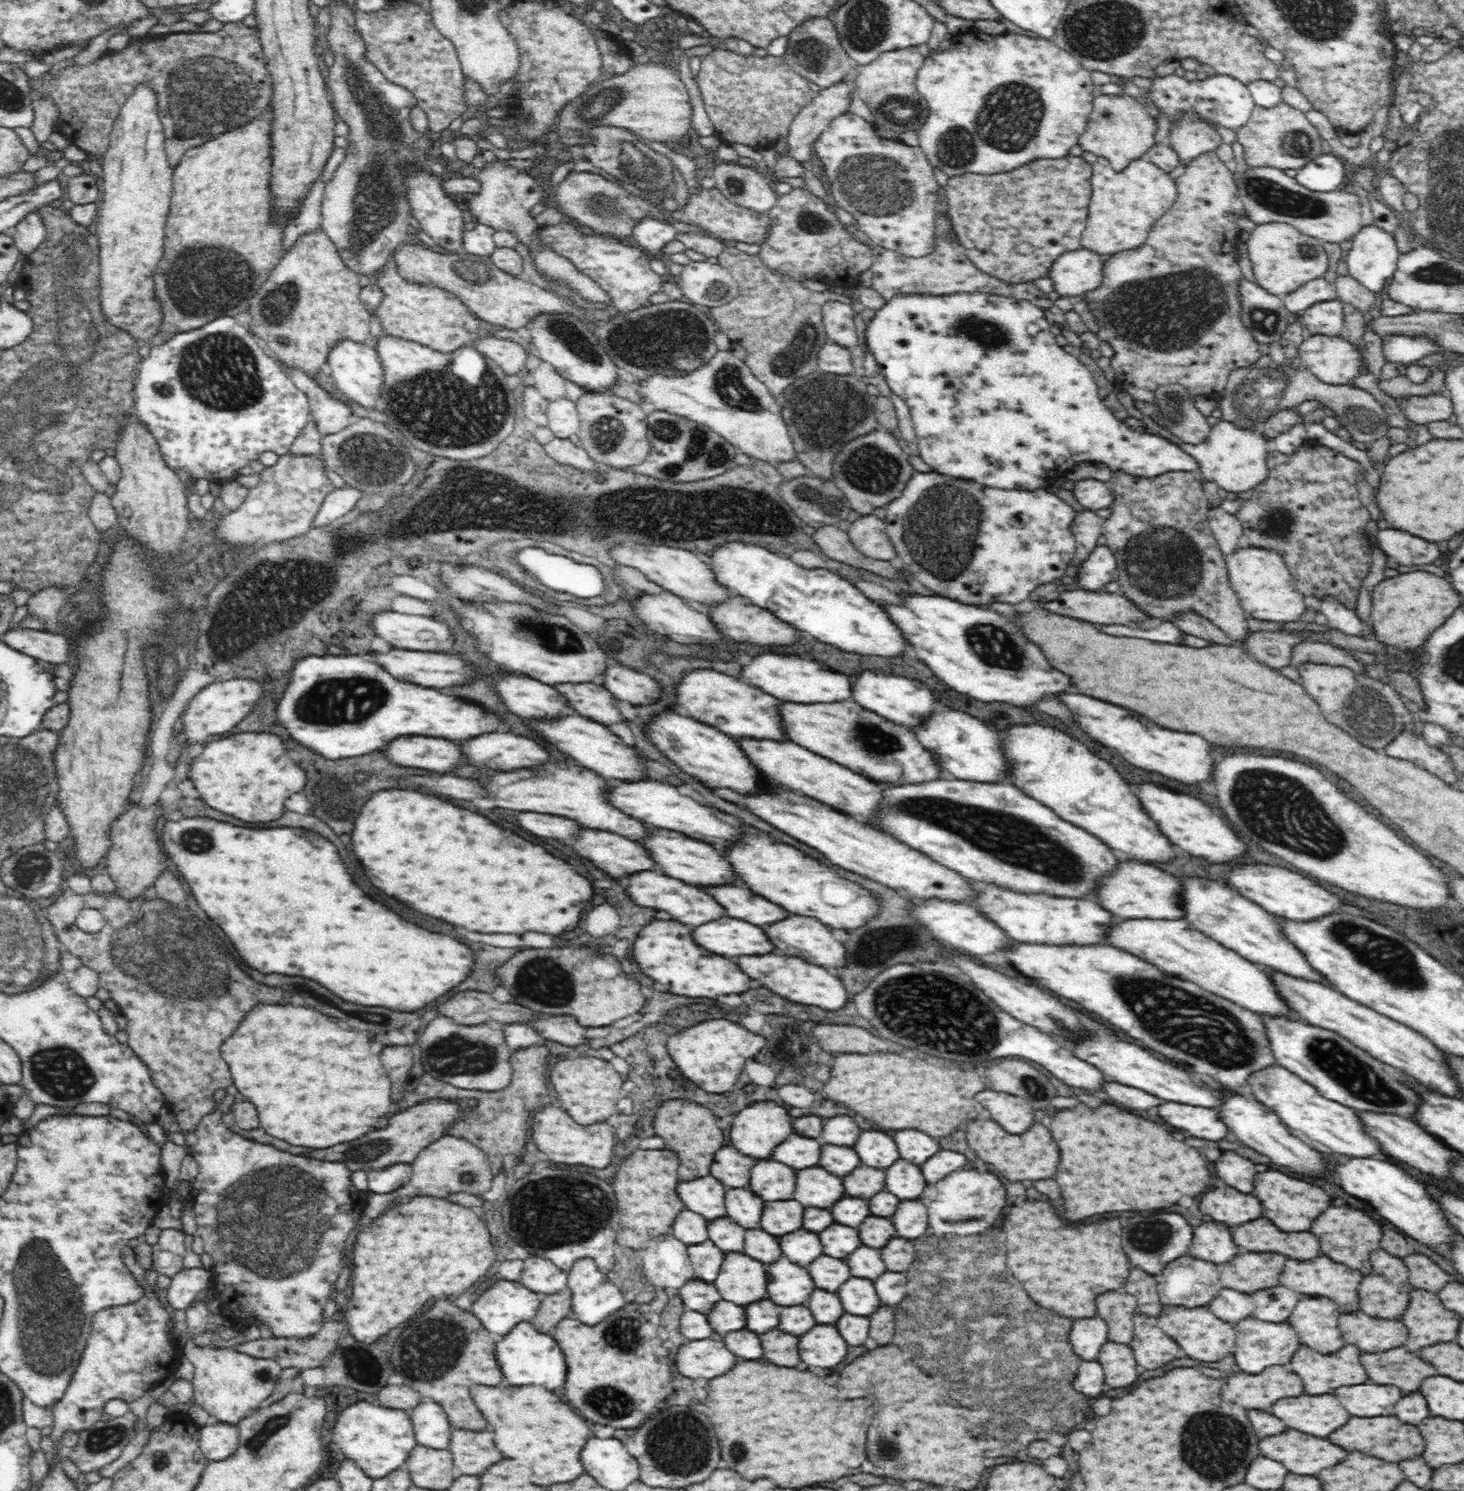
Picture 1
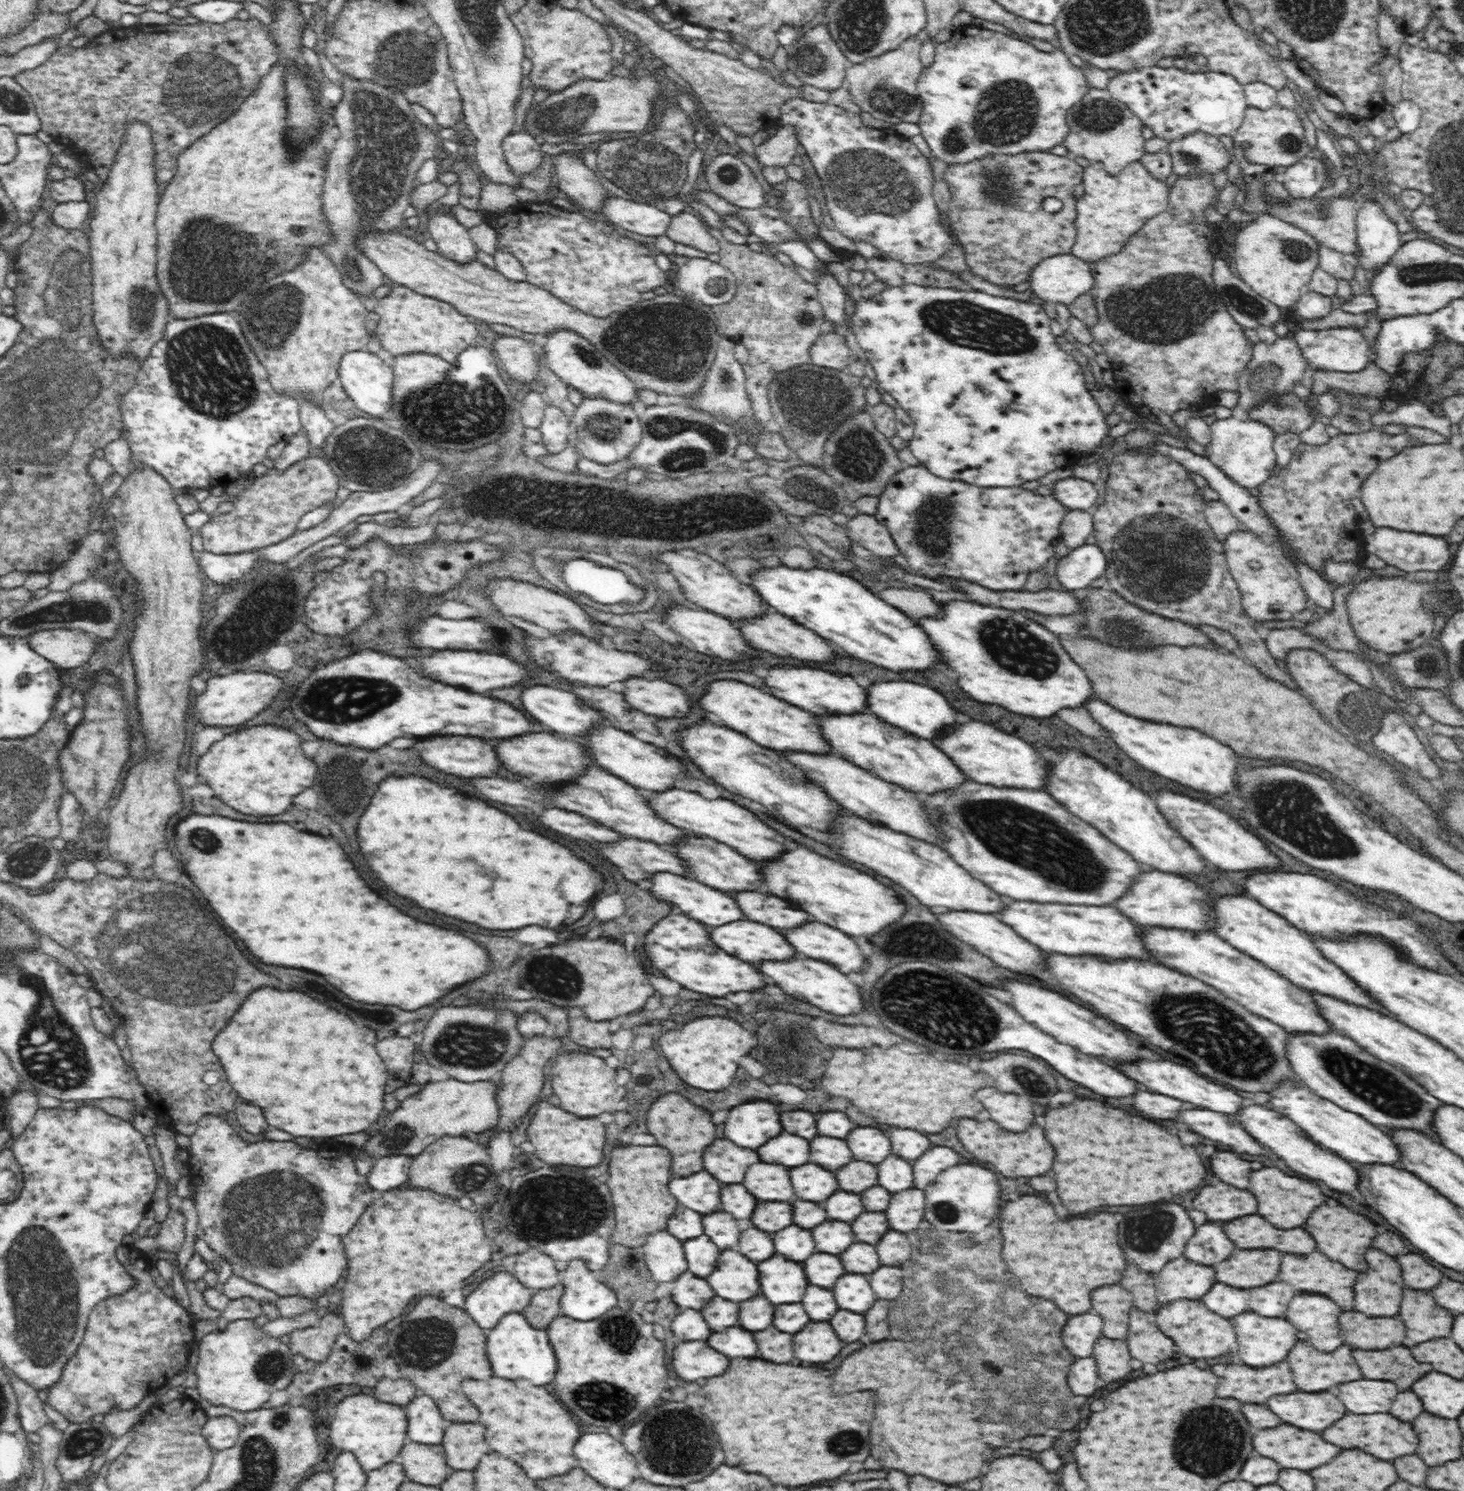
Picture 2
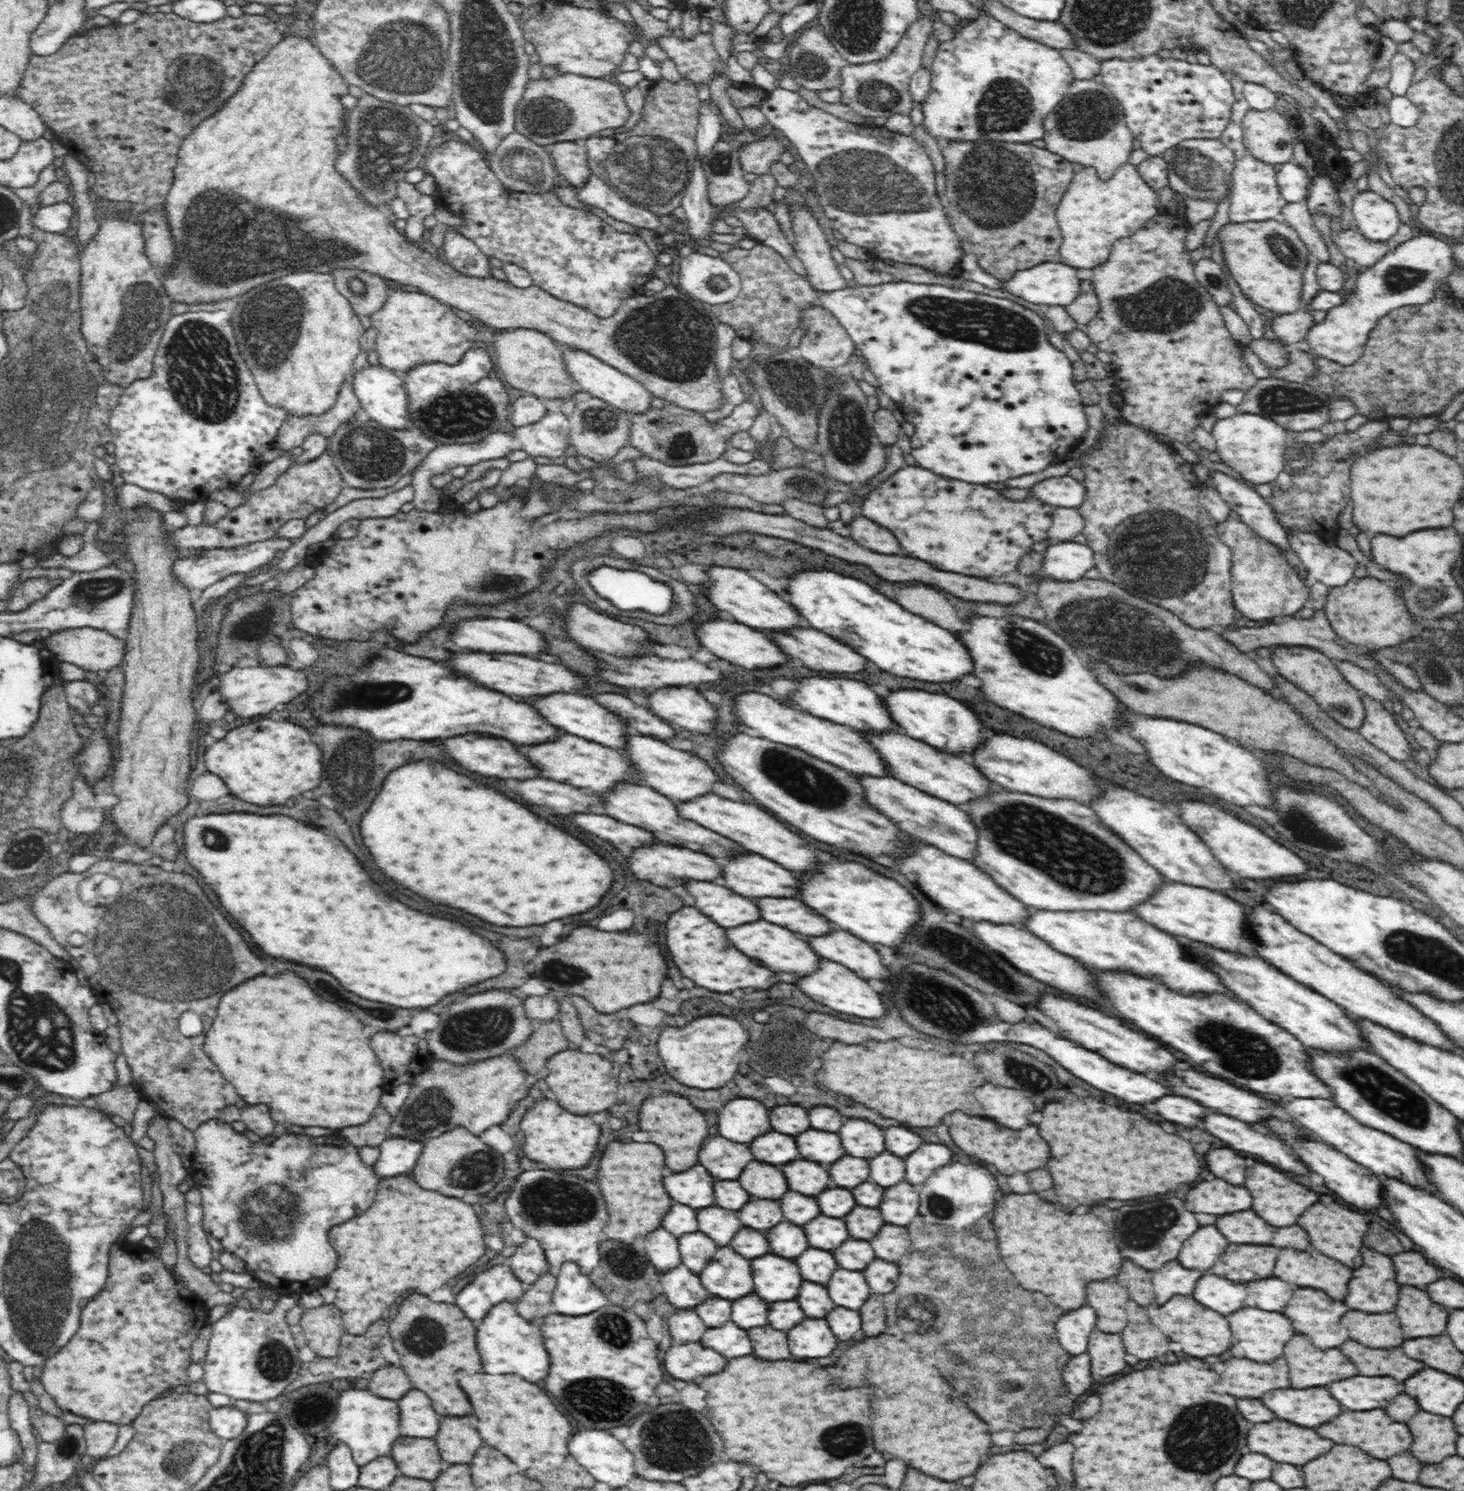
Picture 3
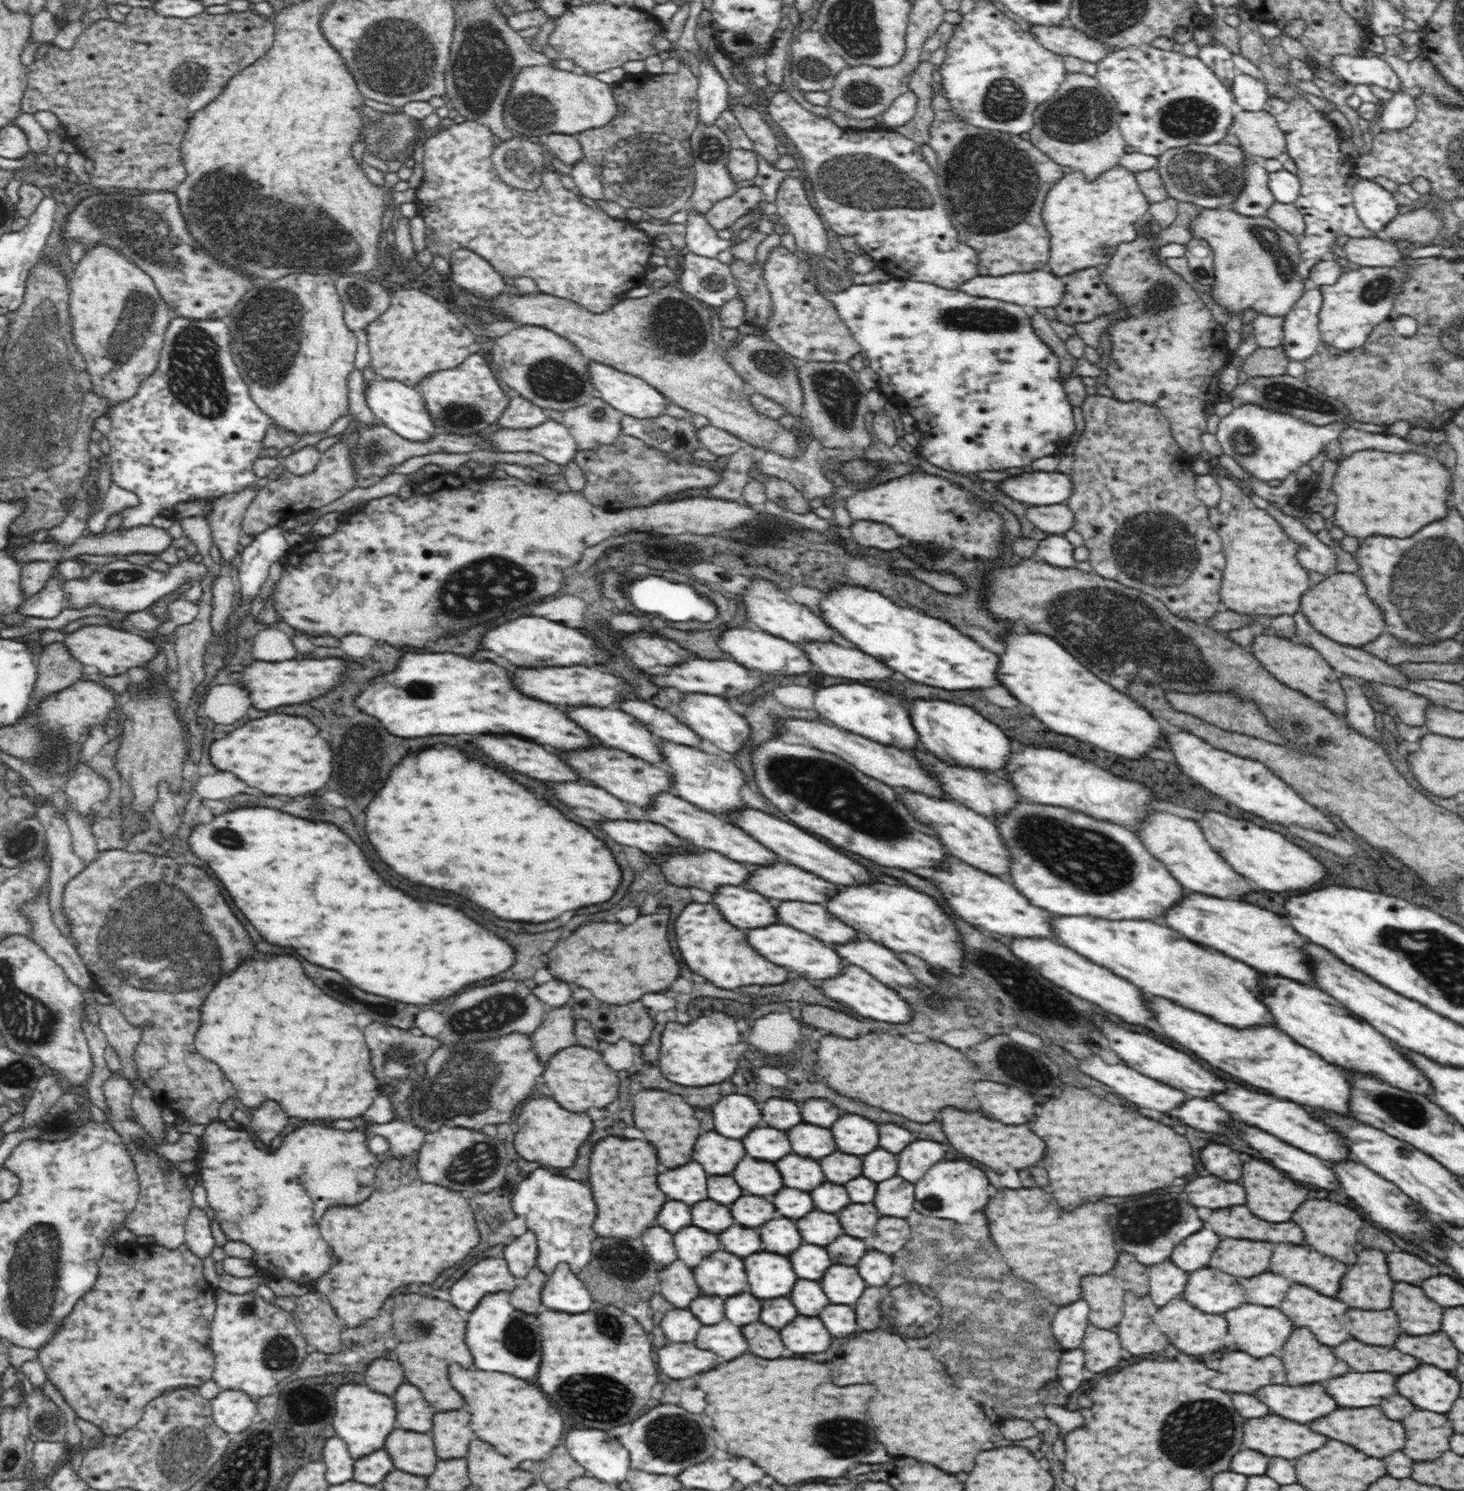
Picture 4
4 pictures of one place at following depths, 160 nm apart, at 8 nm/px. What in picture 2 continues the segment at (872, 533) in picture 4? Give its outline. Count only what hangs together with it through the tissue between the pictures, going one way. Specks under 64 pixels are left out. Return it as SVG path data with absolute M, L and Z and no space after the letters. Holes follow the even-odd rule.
M859 514L852 517L846 524L847 534L854 542L879 556L892 558L898 556L898 548L890 531L874 515Z

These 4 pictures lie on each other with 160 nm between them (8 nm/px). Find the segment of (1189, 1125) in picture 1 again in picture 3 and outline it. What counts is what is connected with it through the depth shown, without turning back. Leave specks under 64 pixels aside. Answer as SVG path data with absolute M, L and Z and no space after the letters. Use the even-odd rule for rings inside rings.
M1210 1114L1204 1118L1204 1126L1210 1134L1220 1138L1234 1150L1254 1154L1286 1172L1296 1172L1300 1176L1308 1174L1306 1168L1302 1168L1302 1164L1294 1160L1294 1152L1290 1152L1290 1148L1286 1148L1282 1140L1256 1132L1246 1122L1228 1118L1224 1114Z

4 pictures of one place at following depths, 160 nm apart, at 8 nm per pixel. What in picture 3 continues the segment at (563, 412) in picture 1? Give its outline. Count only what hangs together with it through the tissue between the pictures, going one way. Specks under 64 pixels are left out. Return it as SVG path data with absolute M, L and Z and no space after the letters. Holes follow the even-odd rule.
M559 412L548 413L544 415L538 422L528 424L526 426L515 427L512 431L492 432L470 444L440 444L420 463L414 470L411 485L415 492L413 502L415 508L419 510L427 510L427 512L436 512L443 502L442 497L435 496L435 490L430 485L430 476L434 474L442 474L448 472L456 466L472 466L483 460L494 460L494 458L504 458L510 452L515 450L526 451L529 456L542 456L542 458L556 459L560 458L566 448L570 446L569 439L569 420L564 414Z

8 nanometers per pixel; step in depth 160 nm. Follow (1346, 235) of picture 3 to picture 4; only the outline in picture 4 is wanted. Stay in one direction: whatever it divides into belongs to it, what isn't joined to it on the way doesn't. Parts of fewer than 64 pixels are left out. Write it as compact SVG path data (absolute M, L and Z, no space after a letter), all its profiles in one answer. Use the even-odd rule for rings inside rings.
M1350 238L1343 248L1347 263L1361 267L1394 268L1403 259L1393 238Z

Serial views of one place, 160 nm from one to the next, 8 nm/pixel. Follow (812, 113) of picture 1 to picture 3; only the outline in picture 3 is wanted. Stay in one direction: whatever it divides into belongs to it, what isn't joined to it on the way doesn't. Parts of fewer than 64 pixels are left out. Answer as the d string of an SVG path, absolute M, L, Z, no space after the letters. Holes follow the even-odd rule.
M775 137L742 145L736 151L740 168L757 176L766 175L782 152L782 144Z

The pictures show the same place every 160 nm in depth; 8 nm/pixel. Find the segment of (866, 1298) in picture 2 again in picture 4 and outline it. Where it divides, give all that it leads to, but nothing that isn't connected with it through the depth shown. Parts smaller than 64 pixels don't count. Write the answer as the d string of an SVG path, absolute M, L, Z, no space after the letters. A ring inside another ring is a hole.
M832 1264L826 1268L820 1286L834 1304L854 1304L861 1298L868 1286L860 1276L857 1267Z

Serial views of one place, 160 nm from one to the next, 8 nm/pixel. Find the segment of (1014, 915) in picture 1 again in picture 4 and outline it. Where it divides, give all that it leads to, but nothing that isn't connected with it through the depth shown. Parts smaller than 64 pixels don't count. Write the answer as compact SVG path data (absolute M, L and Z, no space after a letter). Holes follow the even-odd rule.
M1056 916L1051 921L1052 934L1058 936L1058 942L1062 942L1062 945L1068 946L1071 950L1076 951L1080 956L1086 956L1088 960L1100 964L1100 966L1106 966L1108 970L1112 970L1116 976L1122 976L1123 979L1129 980L1137 987L1144 990L1144 994L1148 997L1159 996L1168 1000L1174 1001L1174 1003L1181 1004L1182 1007L1187 1009L1194 1009L1196 1012L1205 1013L1206 1016L1211 1016L1215 1021L1222 1020L1222 1024L1234 1026L1234 1028L1252 1028L1254 1026L1261 1025L1273 1025L1278 1027L1278 1024L1274 1024L1274 1015L1270 1016L1270 1012L1266 1012L1266 1008L1262 1008L1262 1000L1258 1000L1258 970L1250 968L1248 964L1244 962L1238 962L1238 960L1232 960L1228 958L1226 954L1220 954L1220 952L1214 952L1212 948L1202 948L1202 944L1194 944L1192 940L1186 940L1186 936L1178 936L1178 932L1166 928L1166 926L1158 926L1154 924L1156 921L1147 920L1106 920L1102 917L1091 916Z

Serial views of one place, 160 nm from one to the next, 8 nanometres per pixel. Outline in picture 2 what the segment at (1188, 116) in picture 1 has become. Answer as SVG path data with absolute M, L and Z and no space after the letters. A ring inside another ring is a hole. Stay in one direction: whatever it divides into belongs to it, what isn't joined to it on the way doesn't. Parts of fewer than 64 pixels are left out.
M1193 132L1173 140L1166 149L1173 162L1172 172L1179 177L1194 176L1199 172L1218 173L1231 161L1222 140L1203 132Z

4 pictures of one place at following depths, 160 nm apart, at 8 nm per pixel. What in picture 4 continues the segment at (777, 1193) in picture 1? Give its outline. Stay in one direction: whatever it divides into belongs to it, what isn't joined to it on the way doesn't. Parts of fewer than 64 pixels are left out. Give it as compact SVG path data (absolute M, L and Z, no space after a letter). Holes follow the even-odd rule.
M744 1156L742 1164L738 1164L738 1168L732 1172L732 1176L736 1178L736 1182L740 1184L742 1190L746 1190L754 1196L776 1194L784 1186L782 1176L776 1170L776 1166L772 1166L768 1162L760 1162L752 1156Z

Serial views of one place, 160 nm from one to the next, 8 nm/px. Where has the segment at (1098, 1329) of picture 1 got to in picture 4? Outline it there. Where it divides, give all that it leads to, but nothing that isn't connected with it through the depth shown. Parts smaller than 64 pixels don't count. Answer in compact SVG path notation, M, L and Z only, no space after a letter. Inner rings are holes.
M1084 1299L1076 1300L1058 1307L1048 1325L1055 1339L1069 1351L1081 1346L1086 1328L1090 1324L1089 1315L1089 1304Z

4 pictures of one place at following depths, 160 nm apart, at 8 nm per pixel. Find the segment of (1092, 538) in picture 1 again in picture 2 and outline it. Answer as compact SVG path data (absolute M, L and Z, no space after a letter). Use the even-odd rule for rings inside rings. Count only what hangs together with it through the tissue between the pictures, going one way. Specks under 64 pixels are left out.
M1068 509L1062 519L1060 539L1072 549L1086 544L1086 538L1092 534L1094 527L1093 516L1080 509Z

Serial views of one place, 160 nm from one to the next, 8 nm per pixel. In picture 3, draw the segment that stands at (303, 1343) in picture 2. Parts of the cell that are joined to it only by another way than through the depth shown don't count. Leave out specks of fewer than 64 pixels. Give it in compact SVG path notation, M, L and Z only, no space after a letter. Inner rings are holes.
M333 1304L302 1308L300 1325L304 1331L305 1342L322 1358L334 1357L339 1353L339 1344L345 1324L341 1312Z

